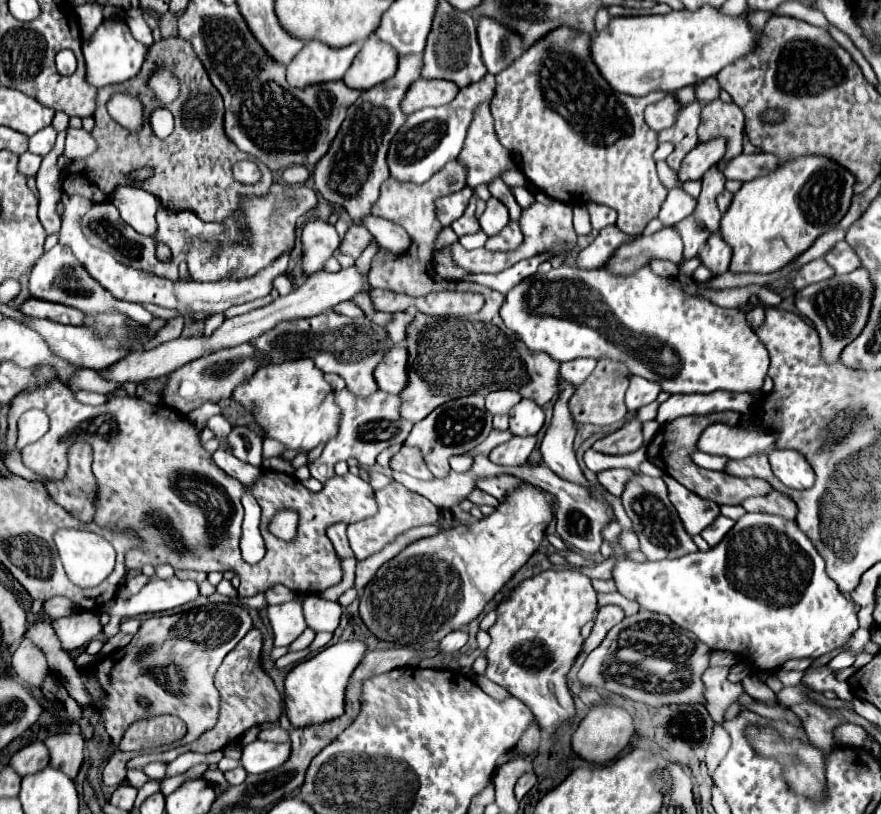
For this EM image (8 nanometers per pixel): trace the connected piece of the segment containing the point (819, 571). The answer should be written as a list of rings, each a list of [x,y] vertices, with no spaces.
[[[745,513],[731,529],[729,533],[715,545],[711,547],[709,551],[695,551],[695,553],[689,553],[689,555],[683,555],[683,557],[677,557],[677,559],[665,559],[665,561],[645,561],[645,563],[639,563],[639,561],[633,561],[629,559],[629,553],[621,547],[619,543],[619,535],[621,535],[623,527],[619,525],[619,521],[615,517],[611,517],[611,521],[601,529],[601,537],[603,537],[603,543],[609,543],[611,549],[613,549],[613,557],[617,559],[615,567],[613,567],[613,581],[617,585],[617,591],[621,595],[625,595],[627,599],[633,599],[637,601],[643,609],[647,611],[655,611],[655,613],[663,613],[667,617],[671,617],[671,621],[675,621],[675,625],[687,629],[687,631],[693,631],[711,651],[731,651],[731,653],[737,653],[737,655],[745,655],[745,657],[751,657],[753,665],[761,671],[775,671],[779,669],[787,659],[799,659],[799,657],[809,657],[809,659],[817,659],[819,655],[825,655],[837,647],[841,647],[849,635],[853,631],[859,629],[859,623],[857,623],[857,611],[855,611],[855,605],[853,601],[849,601],[837,587],[837,583],[825,573],[825,561],[823,557],[815,551],[815,547],[811,545],[811,541],[803,535],[803,531],[797,527],[795,521],[785,521],[781,517],[775,517],[775,515],[765,515],[765,513]]]

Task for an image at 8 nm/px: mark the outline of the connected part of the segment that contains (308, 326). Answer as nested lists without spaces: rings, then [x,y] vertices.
[[[329,311],[315,317],[281,321],[267,333],[253,339],[251,345],[255,347],[257,361],[263,367],[309,357],[321,371],[341,375],[347,381],[347,389],[351,389],[355,395],[367,395],[375,393],[377,389],[373,369],[375,363],[379,363],[383,359],[383,353],[387,351],[387,333],[383,327],[369,323],[369,319],[365,317],[351,319]]]

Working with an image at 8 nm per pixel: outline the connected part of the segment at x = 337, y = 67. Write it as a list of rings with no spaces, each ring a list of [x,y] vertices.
[[[307,41],[305,47],[295,55],[295,61],[287,65],[287,81],[299,87],[315,81],[339,81],[359,51],[359,43],[335,49],[321,41]]]

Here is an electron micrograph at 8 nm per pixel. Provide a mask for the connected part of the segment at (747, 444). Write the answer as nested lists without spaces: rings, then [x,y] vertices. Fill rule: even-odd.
[[[709,425],[699,437],[699,449],[709,455],[723,455],[729,459],[749,457],[751,453],[773,453],[775,437],[763,431],[747,431],[743,427],[729,425]]]

